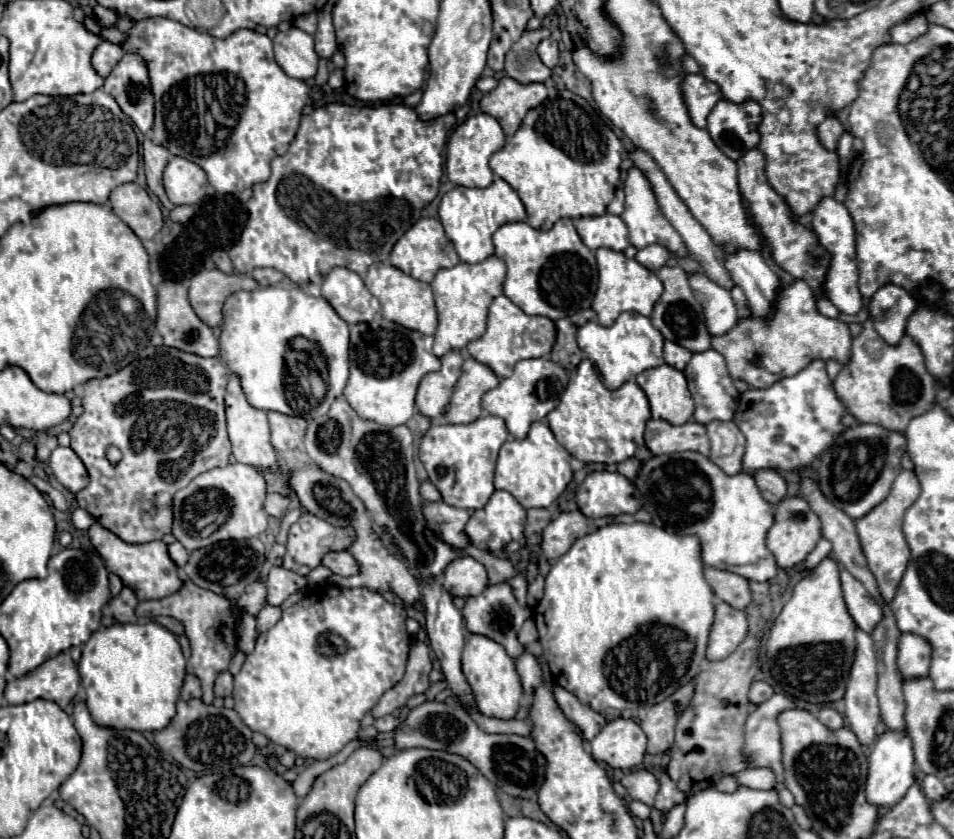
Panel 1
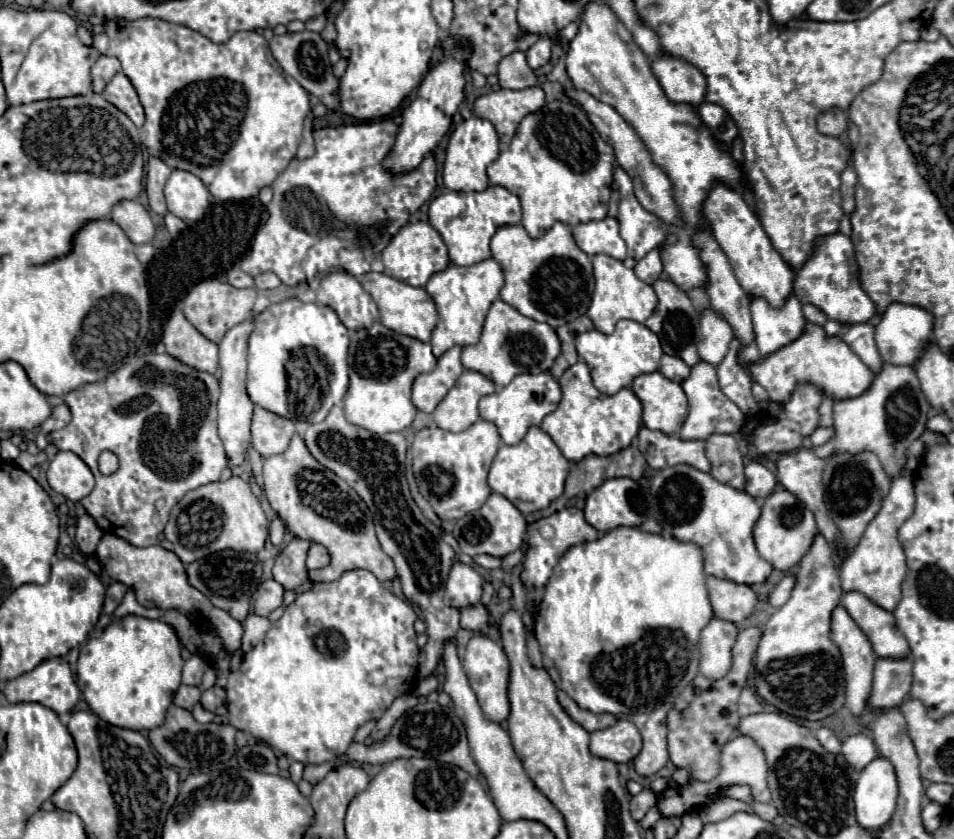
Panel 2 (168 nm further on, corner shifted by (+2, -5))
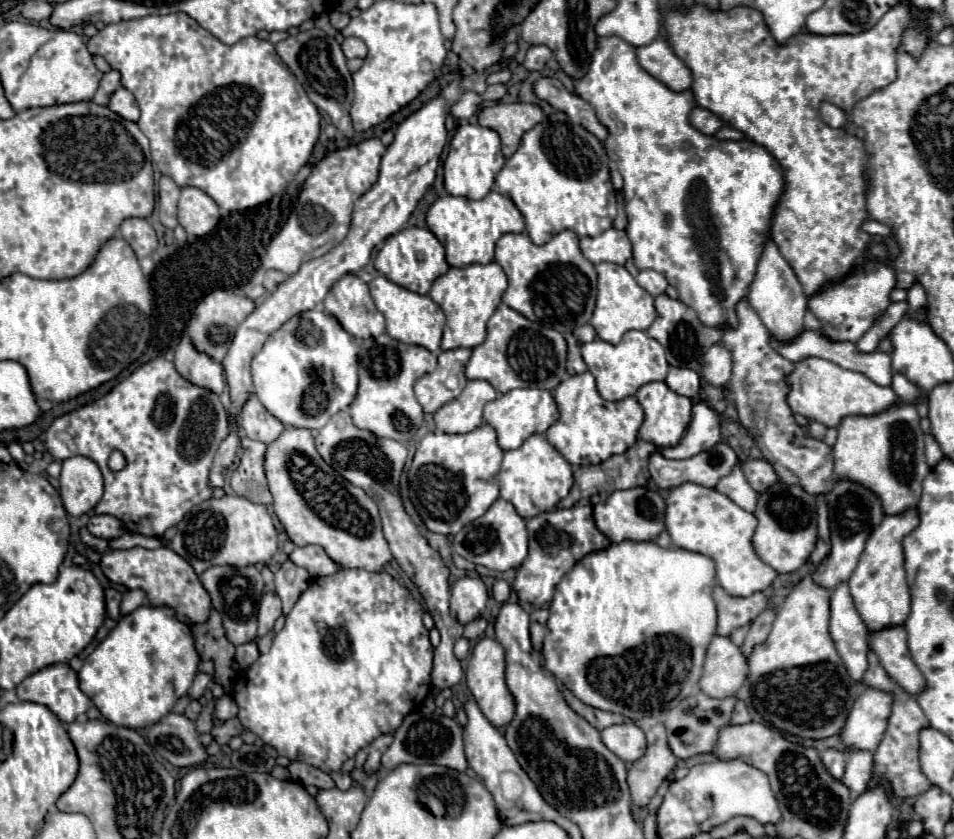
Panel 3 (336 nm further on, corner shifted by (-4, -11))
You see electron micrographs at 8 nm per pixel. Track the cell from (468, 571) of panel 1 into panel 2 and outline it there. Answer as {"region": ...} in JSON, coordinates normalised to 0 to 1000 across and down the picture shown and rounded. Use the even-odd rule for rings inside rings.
{"region":[[[476,671],[472,678],[472,688],[468,695],[468,712],[465,719],[472,723],[493,723],[503,719],[505,712],[505,685],[497,681],[488,671]]]}

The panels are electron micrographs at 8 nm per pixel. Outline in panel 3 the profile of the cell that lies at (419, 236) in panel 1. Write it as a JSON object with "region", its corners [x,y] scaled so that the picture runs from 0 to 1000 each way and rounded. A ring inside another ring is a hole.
{"region":[[[426,271],[413,280],[409,280],[403,290],[403,294],[396,299],[392,309],[392,318],[396,325],[413,335],[415,340],[434,347],[434,349],[449,349],[453,337],[470,323],[468,304],[463,290],[455,282],[453,275],[440,273],[440,271]]]}

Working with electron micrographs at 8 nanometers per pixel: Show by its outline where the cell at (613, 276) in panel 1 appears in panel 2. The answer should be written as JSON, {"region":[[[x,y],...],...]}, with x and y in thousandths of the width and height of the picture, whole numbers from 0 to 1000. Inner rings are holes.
{"region":[[[623,304],[623,330],[625,330],[625,344],[621,349],[621,361],[616,368],[616,378],[621,380],[623,390],[631,397],[642,397],[644,387],[650,380],[662,380],[669,385],[675,385],[683,371],[688,368],[688,349],[683,340],[671,335],[665,325],[665,321],[658,321],[652,311],[637,306],[637,304]]]}

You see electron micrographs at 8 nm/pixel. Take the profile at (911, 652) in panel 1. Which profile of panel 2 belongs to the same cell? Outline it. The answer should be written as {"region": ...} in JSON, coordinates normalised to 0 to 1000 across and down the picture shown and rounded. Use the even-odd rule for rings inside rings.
{"region":[[[922,783],[916,795],[912,843],[941,843],[956,819],[956,785]]]}

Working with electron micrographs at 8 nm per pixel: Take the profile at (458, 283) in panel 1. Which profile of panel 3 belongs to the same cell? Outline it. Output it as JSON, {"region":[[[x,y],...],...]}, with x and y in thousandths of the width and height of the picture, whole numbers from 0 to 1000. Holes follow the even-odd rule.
{"region":[[[514,311],[509,316],[495,313],[488,318],[472,318],[468,328],[459,330],[451,344],[451,354],[461,364],[461,368],[468,375],[463,416],[478,416],[478,414],[497,416],[503,409],[507,409],[509,383],[524,364],[530,342],[532,342],[530,325],[520,311]]]}

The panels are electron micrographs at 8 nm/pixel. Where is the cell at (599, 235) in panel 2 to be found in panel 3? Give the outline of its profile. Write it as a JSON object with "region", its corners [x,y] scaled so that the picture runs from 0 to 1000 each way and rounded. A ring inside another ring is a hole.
{"region":[[[644,271],[627,282],[610,282],[608,299],[623,316],[631,311],[654,316],[662,306],[662,292],[656,275],[648,275]]]}

